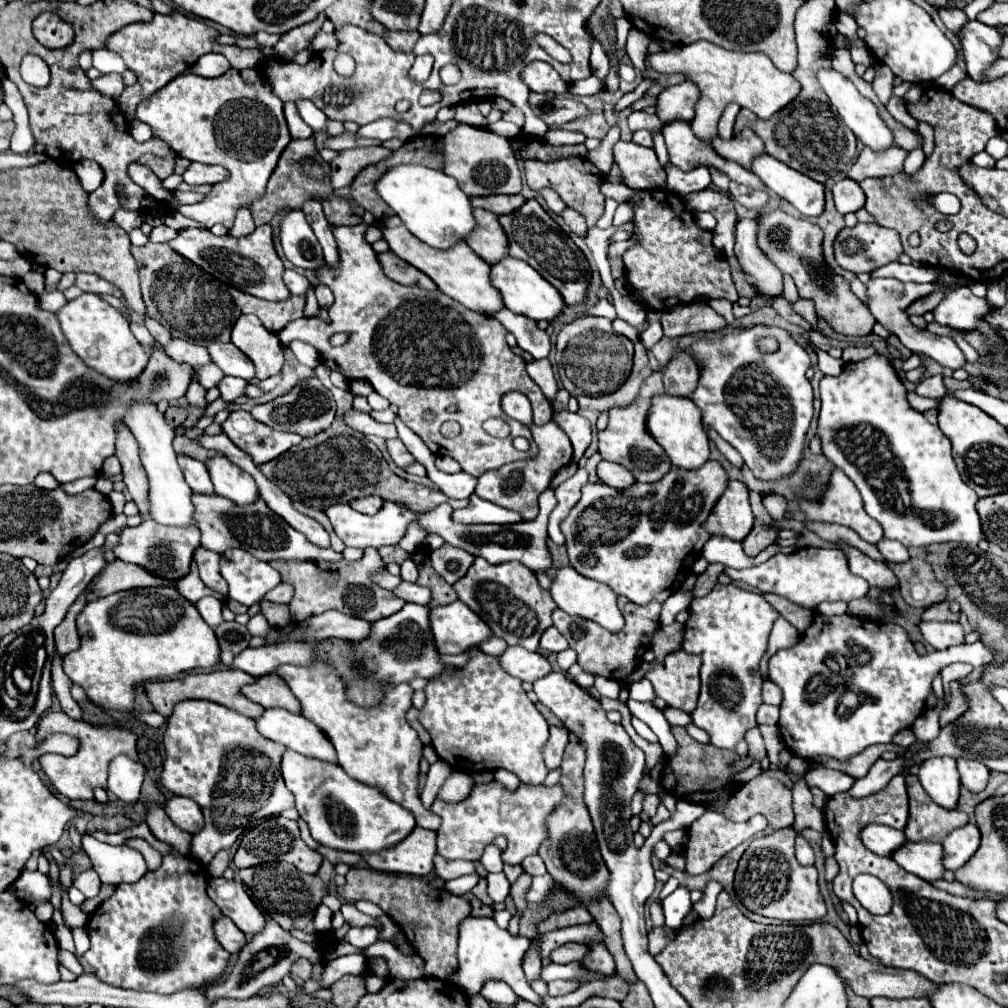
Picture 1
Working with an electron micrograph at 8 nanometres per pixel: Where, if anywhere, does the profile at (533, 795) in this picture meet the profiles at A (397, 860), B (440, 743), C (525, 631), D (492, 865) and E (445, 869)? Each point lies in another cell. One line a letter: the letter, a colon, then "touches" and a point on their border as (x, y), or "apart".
A: touches (436, 842)
B: touches (531, 784)
C: apart
D: touches (483, 851)
E: touches (454, 859)

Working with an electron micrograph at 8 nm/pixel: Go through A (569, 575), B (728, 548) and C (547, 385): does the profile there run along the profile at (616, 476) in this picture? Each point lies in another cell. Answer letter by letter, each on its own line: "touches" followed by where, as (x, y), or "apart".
A: apart
B: apart
C: apart

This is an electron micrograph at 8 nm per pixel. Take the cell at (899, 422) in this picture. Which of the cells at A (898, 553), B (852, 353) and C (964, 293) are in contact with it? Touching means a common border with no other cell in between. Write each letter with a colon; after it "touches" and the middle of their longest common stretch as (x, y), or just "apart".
A: touches (897, 541)
B: touches (861, 359)
C: apart

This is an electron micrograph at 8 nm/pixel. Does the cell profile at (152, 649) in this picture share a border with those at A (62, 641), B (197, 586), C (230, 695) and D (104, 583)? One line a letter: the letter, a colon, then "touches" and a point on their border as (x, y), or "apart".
A: touches (77, 632)
B: touches (184, 597)
C: touches (175, 676)
D: touches (137, 587)

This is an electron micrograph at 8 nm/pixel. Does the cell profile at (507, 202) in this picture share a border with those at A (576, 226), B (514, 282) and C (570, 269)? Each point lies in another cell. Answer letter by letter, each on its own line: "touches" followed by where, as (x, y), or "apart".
A: apart
B: apart
C: touches (513, 210)

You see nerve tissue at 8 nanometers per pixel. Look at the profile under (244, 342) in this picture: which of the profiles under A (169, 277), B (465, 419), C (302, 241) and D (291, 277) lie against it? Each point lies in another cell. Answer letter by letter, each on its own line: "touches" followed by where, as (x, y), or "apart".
A: touches (259, 321)
B: touches (279, 339)
C: apart
D: apart

